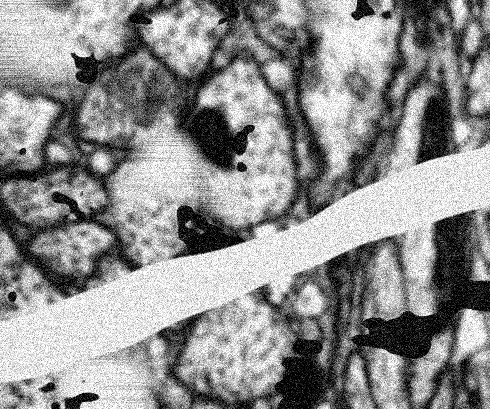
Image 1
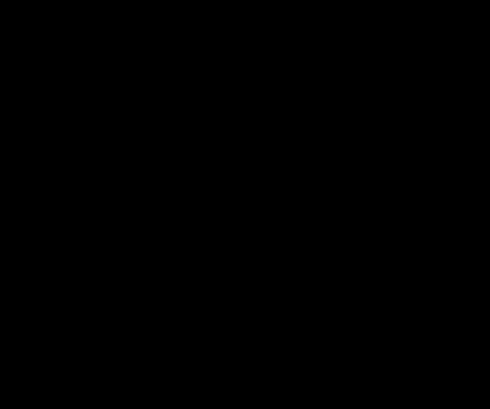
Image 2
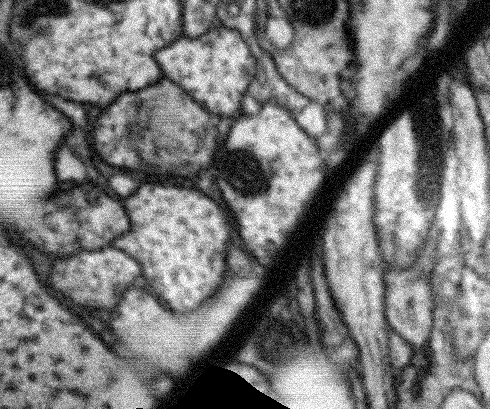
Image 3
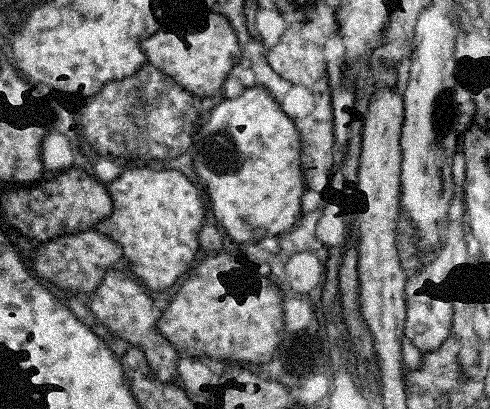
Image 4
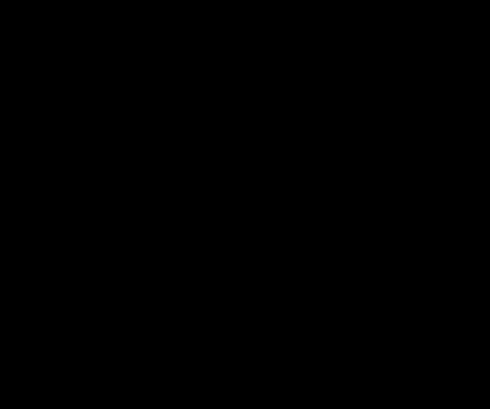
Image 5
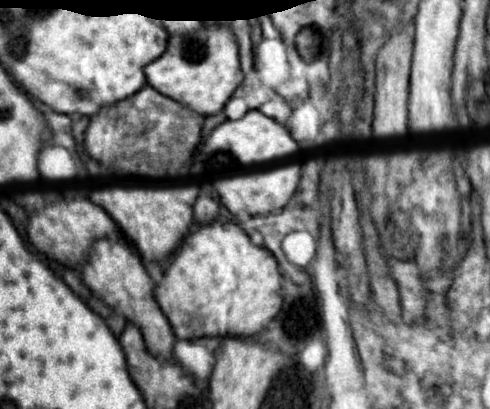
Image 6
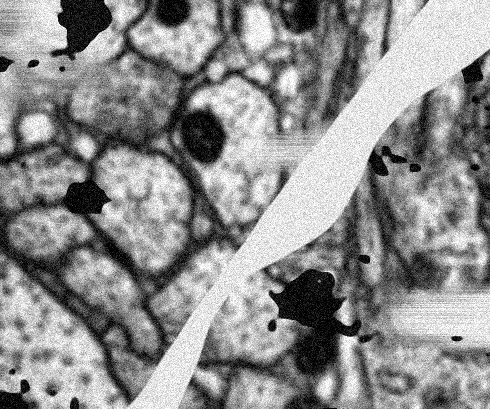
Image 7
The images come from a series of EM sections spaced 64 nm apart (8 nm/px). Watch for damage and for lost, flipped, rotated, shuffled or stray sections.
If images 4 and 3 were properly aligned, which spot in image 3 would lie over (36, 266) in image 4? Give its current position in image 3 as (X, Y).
(50, 277)

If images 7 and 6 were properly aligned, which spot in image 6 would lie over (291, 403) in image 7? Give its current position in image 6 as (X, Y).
(277, 369)

